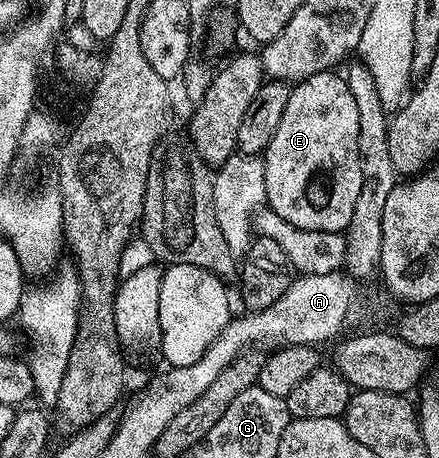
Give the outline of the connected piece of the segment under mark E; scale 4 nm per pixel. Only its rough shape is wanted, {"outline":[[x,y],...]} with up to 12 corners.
{"outline":[[292,87],[261,156],[266,207],[343,232],[361,191],[357,102]]}

